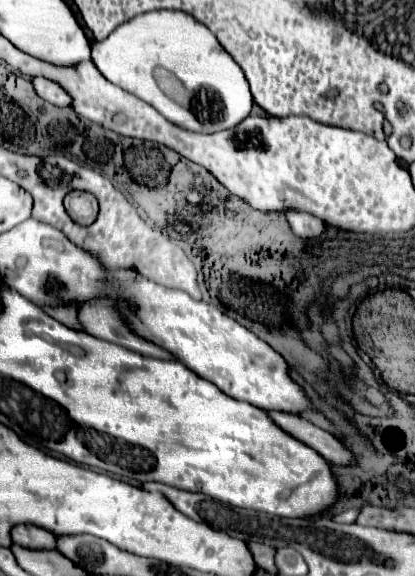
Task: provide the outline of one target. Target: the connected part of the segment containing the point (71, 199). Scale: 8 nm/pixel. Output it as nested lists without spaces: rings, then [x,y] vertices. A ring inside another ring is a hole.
[[[71,192],[65,202],[67,214],[79,224],[79,226],[89,226],[95,216],[97,216],[97,200],[89,192]]]

